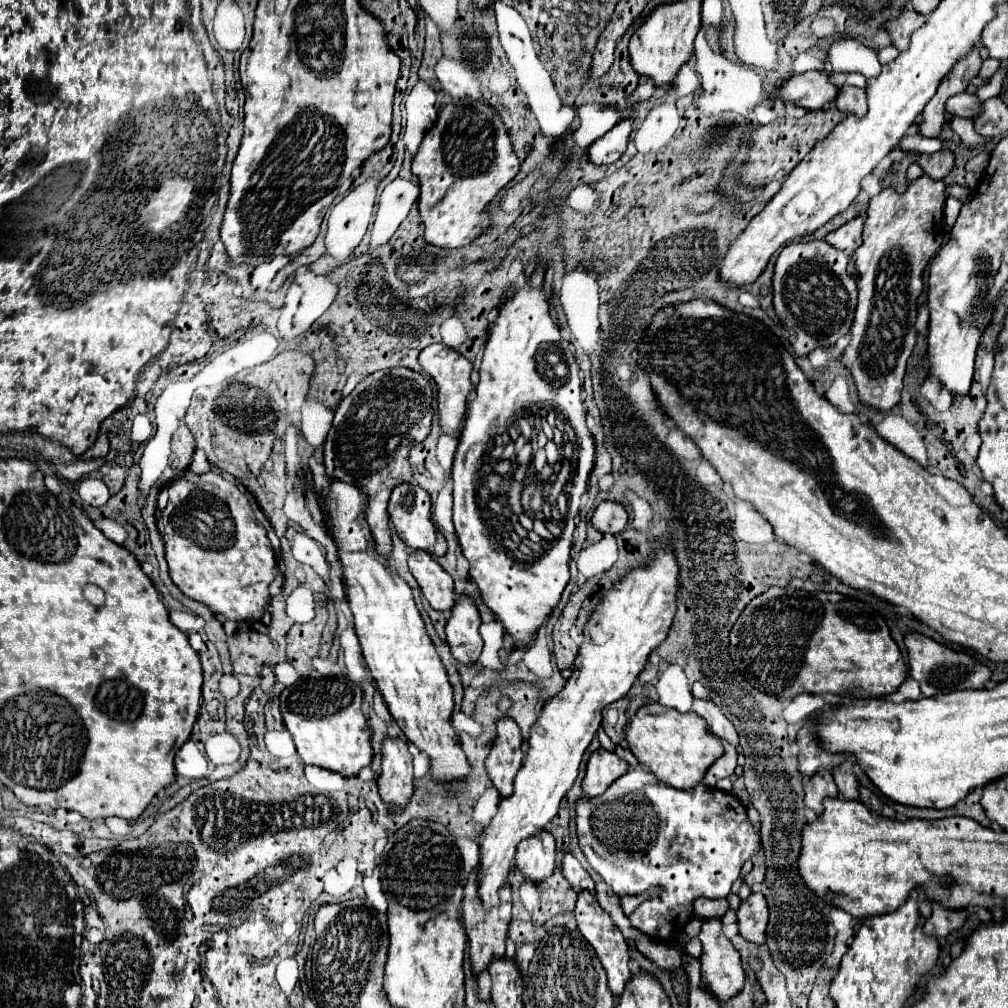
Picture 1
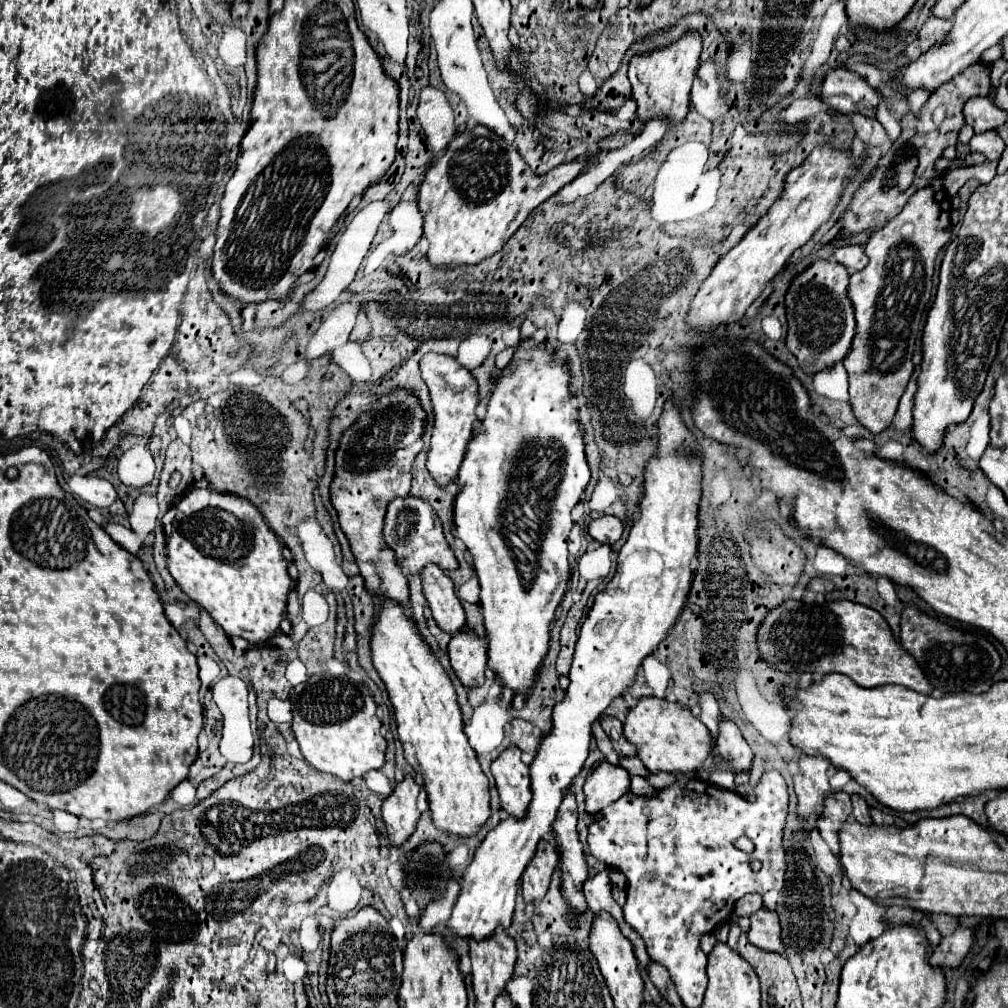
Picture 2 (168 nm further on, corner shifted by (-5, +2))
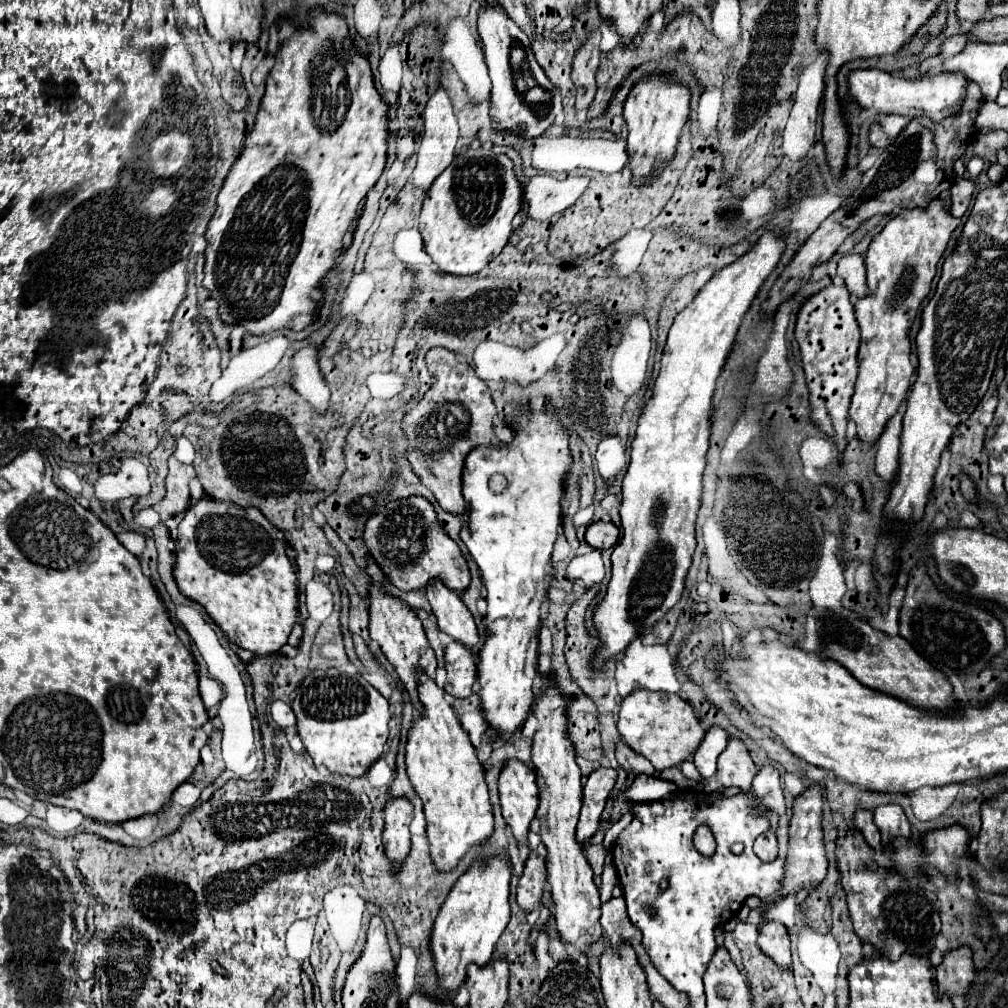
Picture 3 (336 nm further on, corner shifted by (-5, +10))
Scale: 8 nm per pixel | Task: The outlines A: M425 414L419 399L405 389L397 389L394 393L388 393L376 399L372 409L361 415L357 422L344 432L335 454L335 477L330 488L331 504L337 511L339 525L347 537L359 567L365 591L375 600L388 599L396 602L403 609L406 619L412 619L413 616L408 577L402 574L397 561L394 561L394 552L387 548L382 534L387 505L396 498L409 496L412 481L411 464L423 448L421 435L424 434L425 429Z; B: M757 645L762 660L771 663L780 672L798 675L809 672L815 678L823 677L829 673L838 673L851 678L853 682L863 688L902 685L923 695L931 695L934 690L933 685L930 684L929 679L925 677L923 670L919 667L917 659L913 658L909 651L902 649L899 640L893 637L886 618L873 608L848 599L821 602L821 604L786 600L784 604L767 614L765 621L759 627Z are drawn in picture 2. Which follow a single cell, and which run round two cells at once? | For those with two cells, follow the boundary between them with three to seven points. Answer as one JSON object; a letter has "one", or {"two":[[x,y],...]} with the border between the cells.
{"A":"one","B":"one"}

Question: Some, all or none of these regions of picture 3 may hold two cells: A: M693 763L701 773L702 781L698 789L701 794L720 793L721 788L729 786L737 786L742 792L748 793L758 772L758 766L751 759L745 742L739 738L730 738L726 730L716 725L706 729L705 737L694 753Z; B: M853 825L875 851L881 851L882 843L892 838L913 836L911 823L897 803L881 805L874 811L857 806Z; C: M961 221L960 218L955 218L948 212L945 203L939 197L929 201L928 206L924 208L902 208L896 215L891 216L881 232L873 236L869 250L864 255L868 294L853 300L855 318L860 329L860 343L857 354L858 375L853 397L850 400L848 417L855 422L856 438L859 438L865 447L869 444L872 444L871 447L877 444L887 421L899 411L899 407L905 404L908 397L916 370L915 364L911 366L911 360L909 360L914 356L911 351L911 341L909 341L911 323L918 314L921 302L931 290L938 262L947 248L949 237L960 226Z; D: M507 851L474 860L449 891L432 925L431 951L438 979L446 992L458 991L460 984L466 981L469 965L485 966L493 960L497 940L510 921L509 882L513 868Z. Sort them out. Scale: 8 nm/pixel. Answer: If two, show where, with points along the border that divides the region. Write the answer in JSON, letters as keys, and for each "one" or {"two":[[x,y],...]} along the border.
{"A":{"two":[[729,737],[717,758],[716,772],[710,777],[702,779]]},"B":{"two":[[874,811],[873,821],[881,834],[882,842]]},"C":"one","D":"one"}

